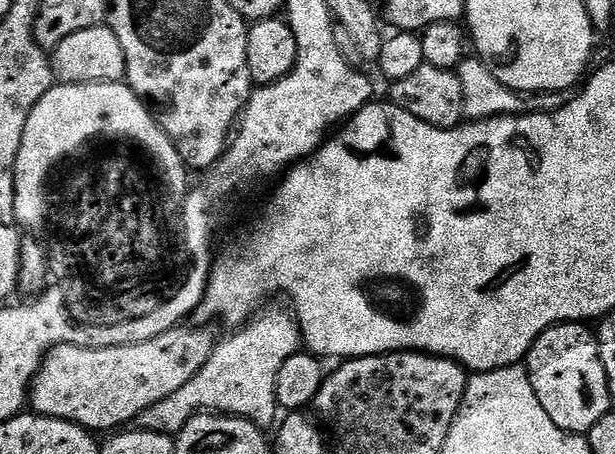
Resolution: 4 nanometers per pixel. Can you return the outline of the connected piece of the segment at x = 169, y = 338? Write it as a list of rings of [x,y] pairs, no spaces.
[[[185,328],[172,329],[156,339],[147,339],[147,343],[127,343],[127,347],[56,345],[33,378],[32,412],[39,417],[70,421],[90,431],[117,431],[136,422],[147,407],[155,407],[155,403],[191,383],[203,363],[211,359],[215,337],[205,329]]]

